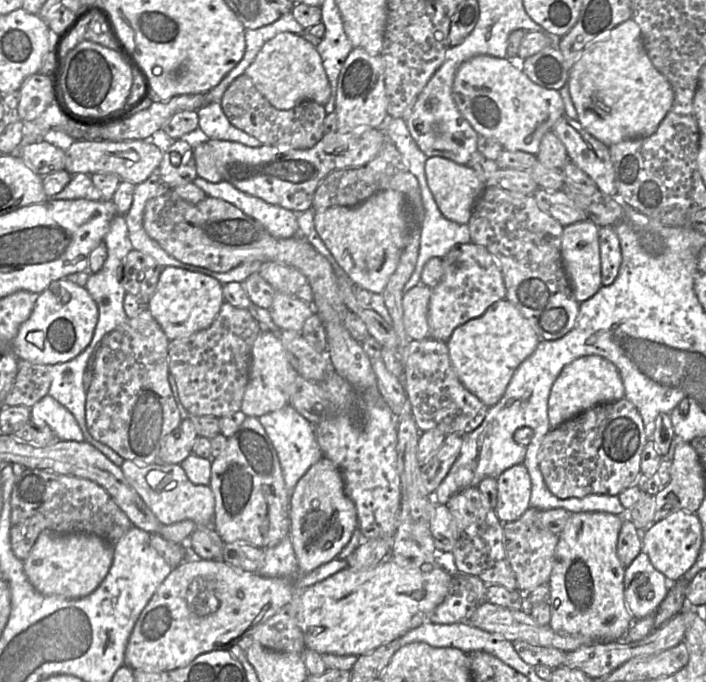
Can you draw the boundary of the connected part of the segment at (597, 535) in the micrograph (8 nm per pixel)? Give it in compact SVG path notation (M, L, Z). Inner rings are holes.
M606 512L572 513L559 535L550 575L551 628L558 633L589 636L598 643L620 640L636 619L629 612L624 597L625 567L617 554L618 537L623 517Z

